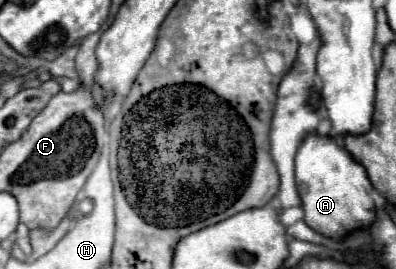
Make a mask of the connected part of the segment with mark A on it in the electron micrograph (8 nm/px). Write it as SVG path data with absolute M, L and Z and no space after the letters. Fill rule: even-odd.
M310 134L302 142L296 154L296 184L302 198L304 222L322 236L340 240L376 222L372 184L366 170L330 136Z

